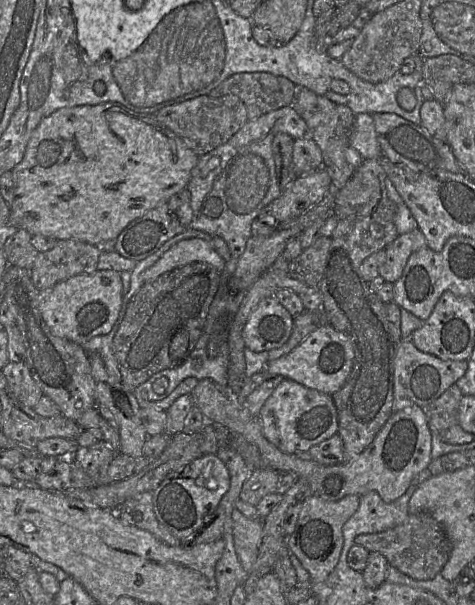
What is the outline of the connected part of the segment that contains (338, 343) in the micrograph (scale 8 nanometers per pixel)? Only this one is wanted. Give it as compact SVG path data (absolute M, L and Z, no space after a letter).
M321 324L296 348L280 358L269 361L265 370L283 376L305 387L333 395L346 382L353 367L354 351L350 340L331 324Z

